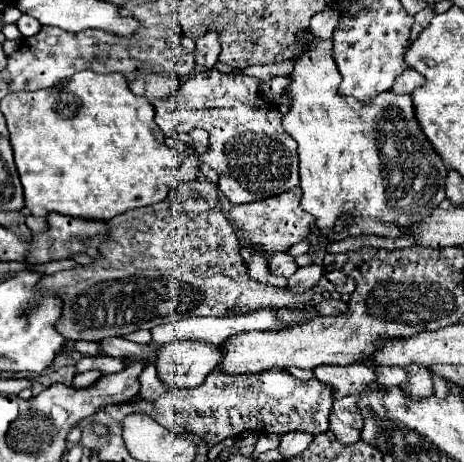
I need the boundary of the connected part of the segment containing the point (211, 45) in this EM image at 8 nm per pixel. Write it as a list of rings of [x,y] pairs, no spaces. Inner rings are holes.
[[[207,31],[205,35],[195,39],[193,55],[195,55],[195,63],[199,67],[211,69],[217,63],[219,53],[221,53],[221,43],[219,43],[219,33],[217,31]]]

